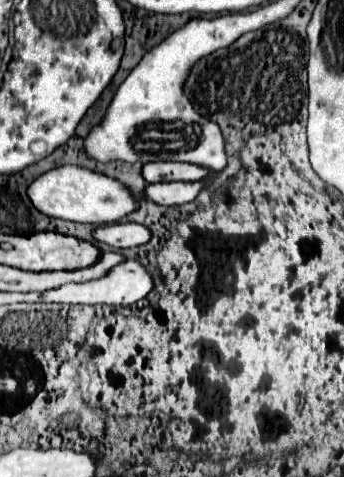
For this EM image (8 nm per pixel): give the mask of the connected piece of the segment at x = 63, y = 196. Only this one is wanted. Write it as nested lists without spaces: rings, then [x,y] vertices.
[[[69,164],[39,176],[27,188],[27,196],[35,204],[35,208],[39,208],[39,212],[43,212],[45,216],[55,216],[71,222],[89,222],[89,224],[109,224],[127,216],[137,208],[135,198],[121,182],[103,176],[99,172]]]

